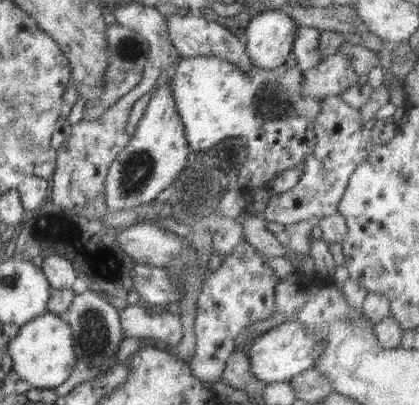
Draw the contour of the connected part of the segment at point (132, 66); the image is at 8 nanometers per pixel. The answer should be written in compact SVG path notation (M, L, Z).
M114 23L108 25L105 30L105 36L106 41L108 41L110 58L108 58L108 72L104 76L104 90L101 96L102 100L100 100L102 104L86 103L83 117L86 121L98 119L108 107L114 105L128 91L134 89L134 86L142 80L144 64L151 54L149 44L142 38L142 35L124 26Z

